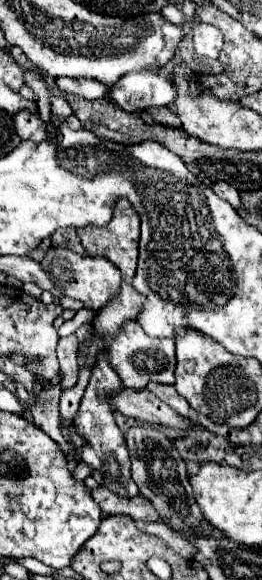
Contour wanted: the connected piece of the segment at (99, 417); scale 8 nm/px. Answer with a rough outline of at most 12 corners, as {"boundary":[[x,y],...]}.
{"boundary":[[108,361],[92,369],[74,417],[82,461],[116,495],[138,493],[108,397],[122,389]]}

